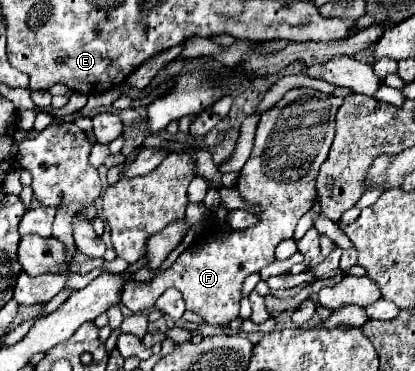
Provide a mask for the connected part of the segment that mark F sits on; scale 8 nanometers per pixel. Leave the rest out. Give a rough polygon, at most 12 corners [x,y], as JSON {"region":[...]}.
{"region":[[294,88],[260,116],[236,188],[258,224],[184,250],[122,304],[178,288],[206,324],[238,316],[314,206],[344,100]]}

